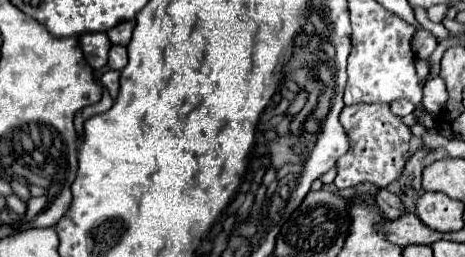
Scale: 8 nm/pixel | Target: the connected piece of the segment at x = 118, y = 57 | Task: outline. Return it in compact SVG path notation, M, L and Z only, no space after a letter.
M112 46L108 54L108 66L112 70L122 70L128 64L128 52L126 46Z

